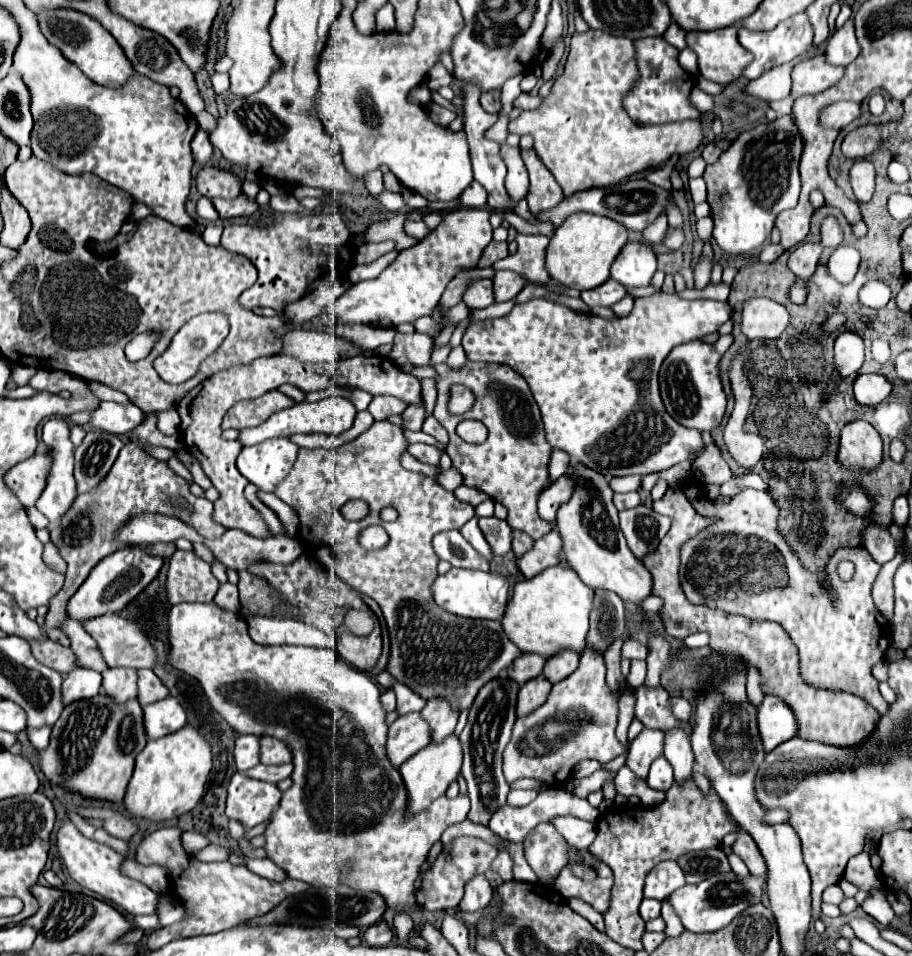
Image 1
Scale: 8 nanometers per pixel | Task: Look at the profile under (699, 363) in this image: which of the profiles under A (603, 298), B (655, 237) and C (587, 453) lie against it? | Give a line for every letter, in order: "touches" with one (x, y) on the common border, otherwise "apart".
A: apart
B: apart
C: touches (660, 394)

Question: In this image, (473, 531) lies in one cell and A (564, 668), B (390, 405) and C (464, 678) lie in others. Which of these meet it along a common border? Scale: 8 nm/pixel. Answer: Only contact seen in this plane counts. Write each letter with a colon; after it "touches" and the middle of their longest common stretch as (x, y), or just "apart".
A: apart
B: apart
C: touches (467, 521)

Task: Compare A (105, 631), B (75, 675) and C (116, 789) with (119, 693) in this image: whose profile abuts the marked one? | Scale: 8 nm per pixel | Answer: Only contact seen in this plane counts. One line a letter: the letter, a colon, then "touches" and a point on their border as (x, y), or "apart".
A: touches (123, 666)
B: touches (102, 681)
C: touches (117, 699)

